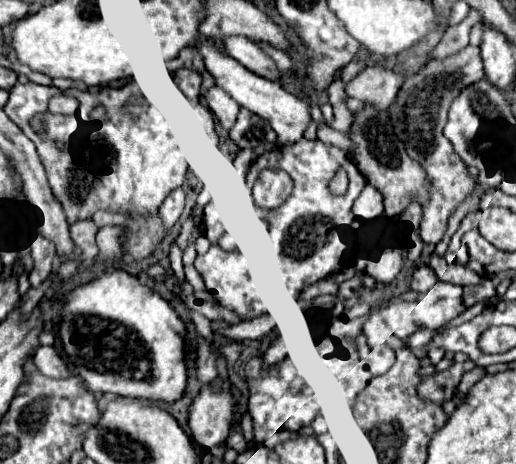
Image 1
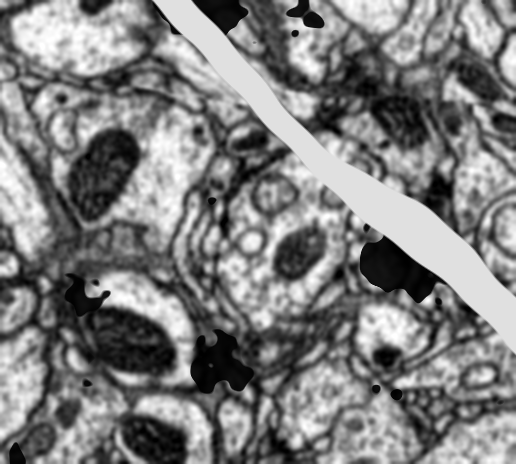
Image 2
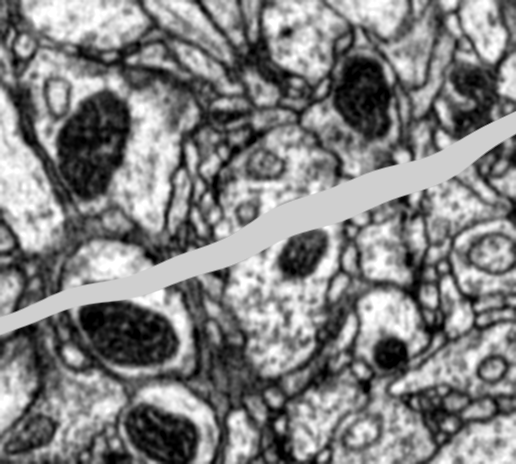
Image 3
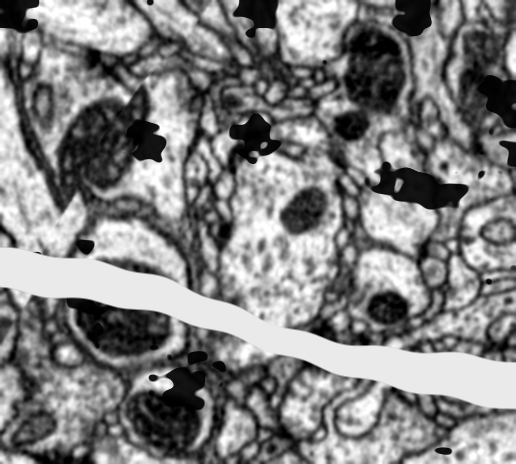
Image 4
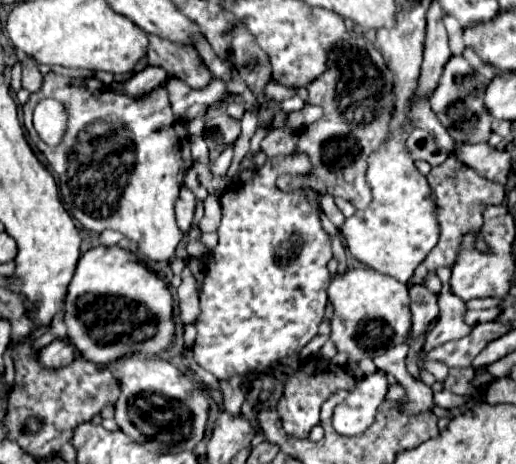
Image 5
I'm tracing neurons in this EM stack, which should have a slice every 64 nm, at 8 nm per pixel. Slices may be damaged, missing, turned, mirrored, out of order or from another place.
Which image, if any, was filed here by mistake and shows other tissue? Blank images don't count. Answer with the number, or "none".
none

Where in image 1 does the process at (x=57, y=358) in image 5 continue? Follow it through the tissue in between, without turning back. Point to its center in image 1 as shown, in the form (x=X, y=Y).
(x=47, y=359)

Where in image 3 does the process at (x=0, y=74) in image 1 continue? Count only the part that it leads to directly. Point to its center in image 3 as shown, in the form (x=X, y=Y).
(x=24, y=47)

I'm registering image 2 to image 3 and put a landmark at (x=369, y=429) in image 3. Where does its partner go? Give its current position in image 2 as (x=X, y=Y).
(x=362, y=422)

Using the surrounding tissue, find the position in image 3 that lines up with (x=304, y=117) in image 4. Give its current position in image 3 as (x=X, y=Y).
(x=286, y=131)

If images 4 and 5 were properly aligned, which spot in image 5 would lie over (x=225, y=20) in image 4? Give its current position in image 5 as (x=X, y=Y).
(x=215, y=47)

